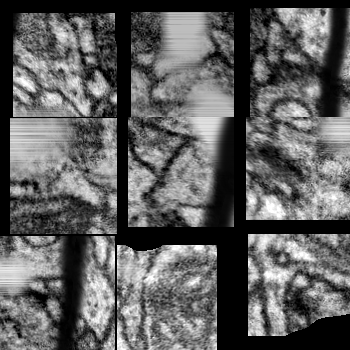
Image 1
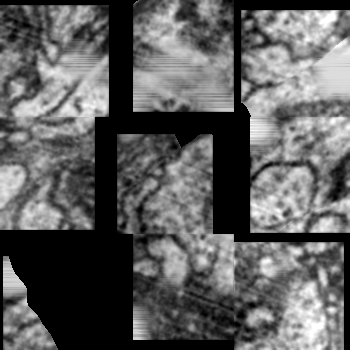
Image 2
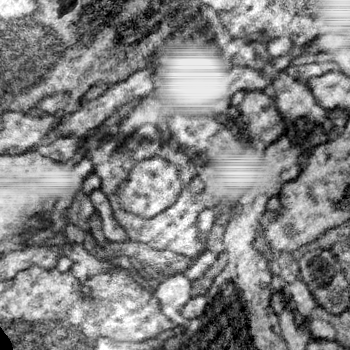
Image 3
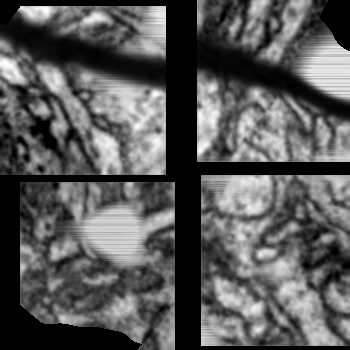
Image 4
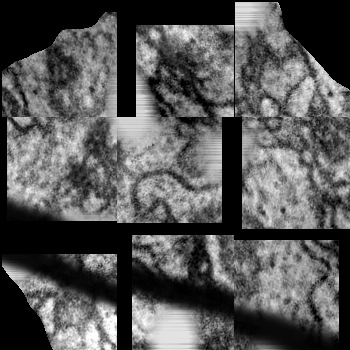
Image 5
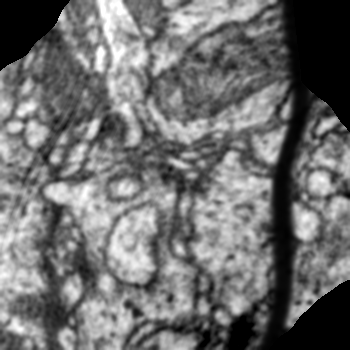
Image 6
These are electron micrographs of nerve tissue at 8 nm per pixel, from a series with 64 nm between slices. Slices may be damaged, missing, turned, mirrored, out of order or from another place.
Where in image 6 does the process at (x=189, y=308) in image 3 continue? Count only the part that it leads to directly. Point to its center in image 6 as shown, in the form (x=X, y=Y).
(x=88, y=131)

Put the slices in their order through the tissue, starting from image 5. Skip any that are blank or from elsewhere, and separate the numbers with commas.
5, 6, 1, 2, 4, 3

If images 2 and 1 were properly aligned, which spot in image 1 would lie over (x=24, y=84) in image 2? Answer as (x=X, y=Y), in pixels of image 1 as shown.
(x=292, y=244)

